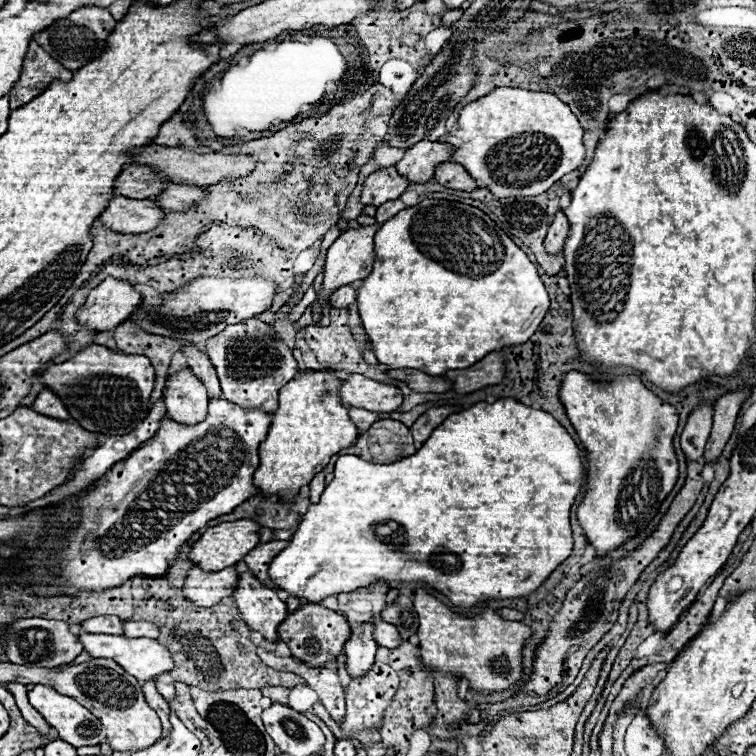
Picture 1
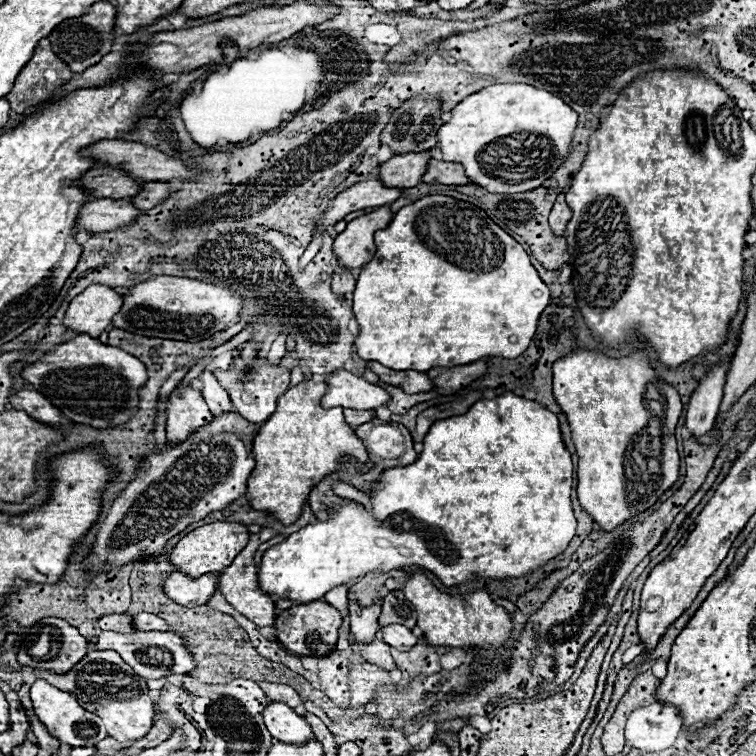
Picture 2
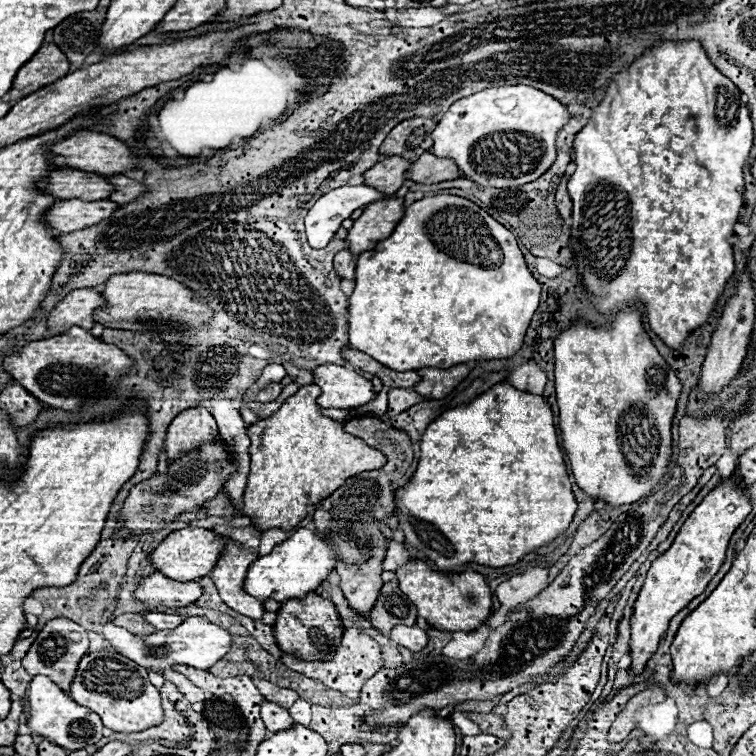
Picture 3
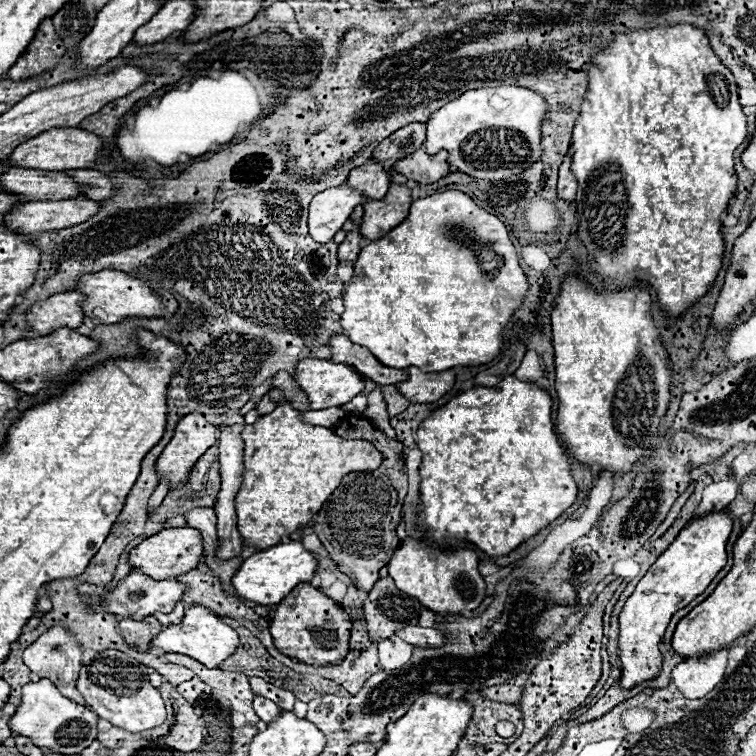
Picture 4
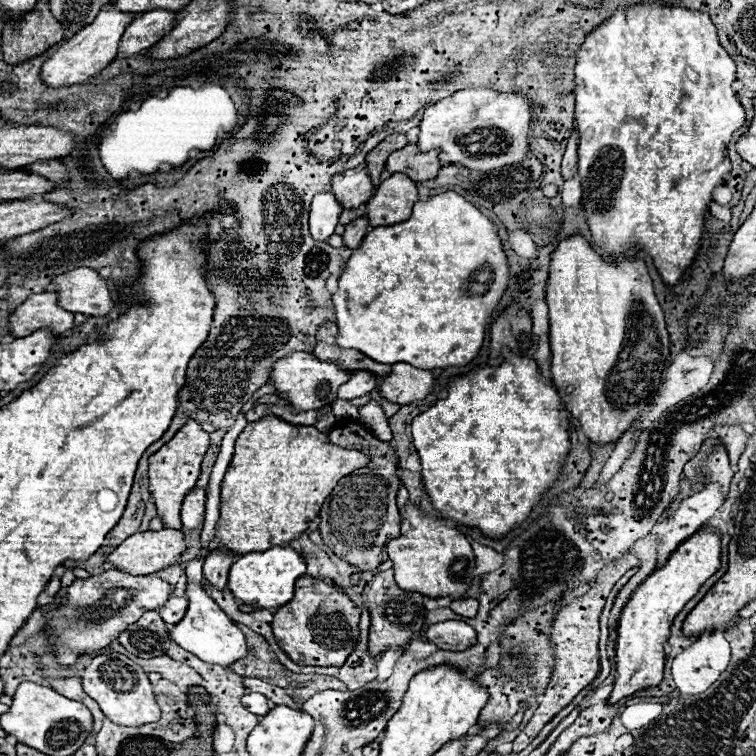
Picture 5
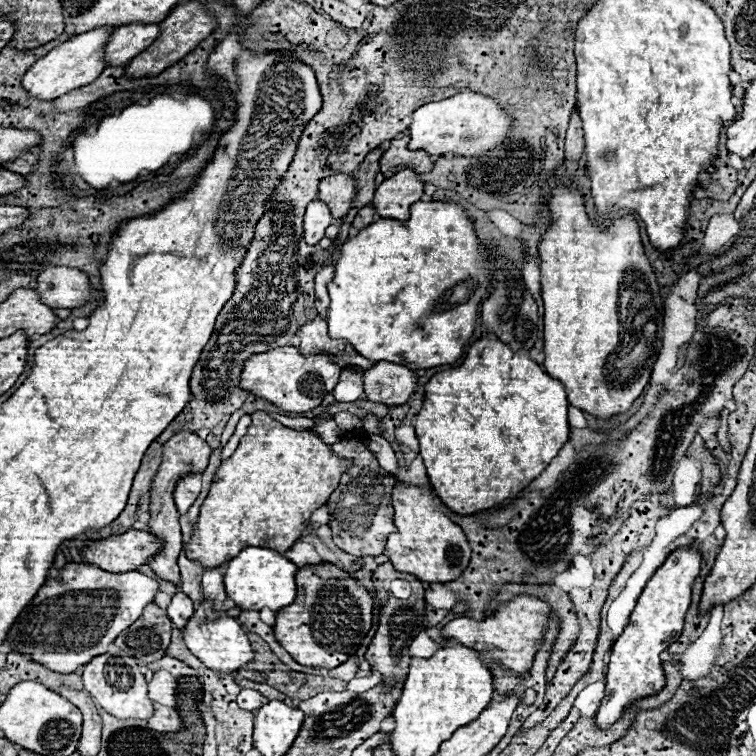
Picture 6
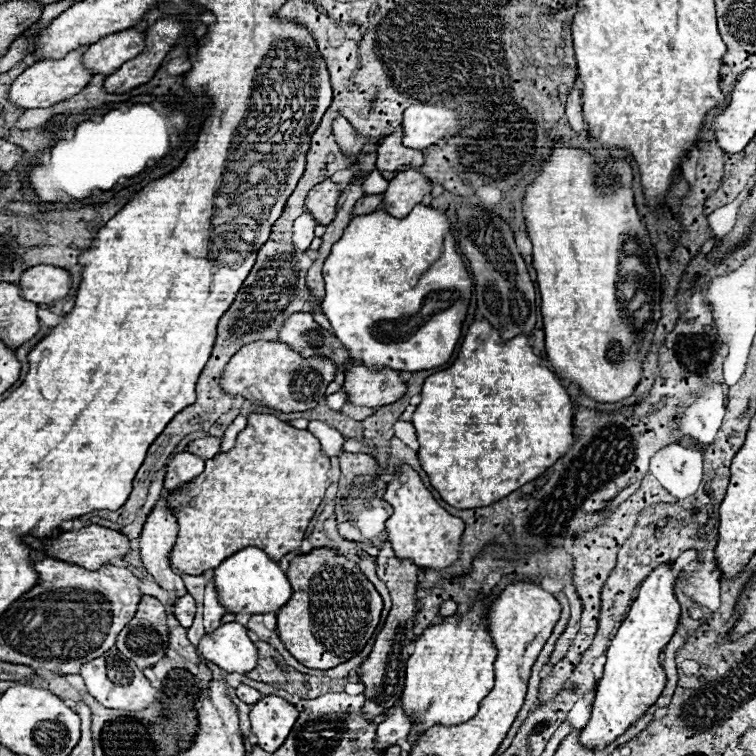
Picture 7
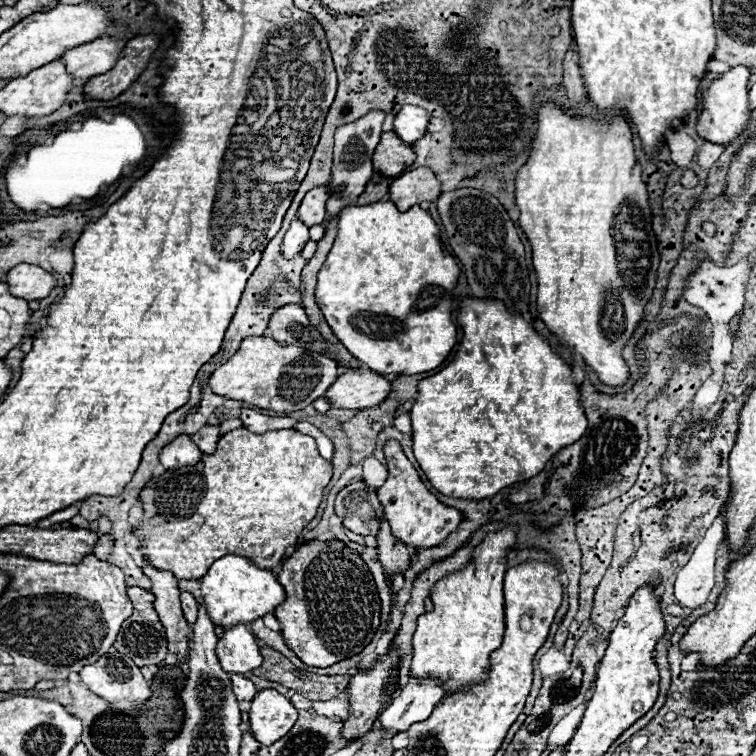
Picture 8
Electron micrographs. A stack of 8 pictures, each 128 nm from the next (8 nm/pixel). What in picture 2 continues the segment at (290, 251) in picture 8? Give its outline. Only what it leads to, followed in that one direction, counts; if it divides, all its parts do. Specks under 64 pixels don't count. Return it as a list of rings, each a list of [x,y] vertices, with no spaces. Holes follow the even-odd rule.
[[[380,178],[364,180],[360,184],[350,186],[346,192],[340,192],[340,196],[332,200],[332,206],[318,220],[312,242],[308,244],[308,250],[300,258],[300,270],[304,270],[306,264],[316,256],[316,252],[318,252],[318,248],[322,244],[322,232],[328,226],[334,226],[338,220],[342,220],[350,212],[392,204],[400,196],[402,196],[400,188],[388,188],[388,186],[384,186],[384,182]]]

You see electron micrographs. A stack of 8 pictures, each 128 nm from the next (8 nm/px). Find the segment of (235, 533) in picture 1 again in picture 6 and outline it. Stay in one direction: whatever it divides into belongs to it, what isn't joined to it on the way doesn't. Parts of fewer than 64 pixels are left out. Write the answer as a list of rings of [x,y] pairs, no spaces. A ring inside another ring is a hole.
[[[130,530],[122,536],[106,540],[88,540],[82,548],[82,556],[108,572],[132,572],[138,570],[148,558],[154,558],[162,550],[162,540],[144,530]]]

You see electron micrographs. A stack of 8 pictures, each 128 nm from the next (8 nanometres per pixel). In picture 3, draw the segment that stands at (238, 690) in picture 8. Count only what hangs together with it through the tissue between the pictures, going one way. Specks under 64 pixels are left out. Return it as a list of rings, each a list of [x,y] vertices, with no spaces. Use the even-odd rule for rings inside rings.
[[[264,702],[260,714],[262,714],[262,720],[264,720],[264,724],[266,724],[266,728],[268,728],[270,732],[290,730],[290,728],[296,724],[294,718],[290,716],[290,712],[288,712],[286,708],[274,704],[274,702]]]

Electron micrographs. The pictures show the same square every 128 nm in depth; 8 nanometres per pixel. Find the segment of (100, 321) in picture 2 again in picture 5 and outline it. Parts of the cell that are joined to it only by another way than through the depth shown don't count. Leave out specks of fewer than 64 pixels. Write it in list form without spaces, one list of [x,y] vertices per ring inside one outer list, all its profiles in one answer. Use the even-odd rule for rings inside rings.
[[[56,292],[30,296],[10,314],[10,330],[14,338],[22,338],[40,328],[52,328],[54,334],[64,334],[74,328],[74,314],[58,306]]]

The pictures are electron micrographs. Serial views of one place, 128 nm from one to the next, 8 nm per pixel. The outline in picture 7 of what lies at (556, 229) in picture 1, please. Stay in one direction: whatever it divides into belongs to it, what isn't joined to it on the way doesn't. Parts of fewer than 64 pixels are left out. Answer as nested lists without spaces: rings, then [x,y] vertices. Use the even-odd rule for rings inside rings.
[[[576,82],[574,84],[574,90],[570,92],[570,96],[568,96],[568,104],[566,104],[566,118],[568,118],[568,122],[570,122],[570,128],[574,130],[574,132],[582,132],[584,128],[586,128],[586,124],[584,124],[584,120],[582,120],[582,102],[580,102],[580,92],[582,88],[580,88],[580,82]]]

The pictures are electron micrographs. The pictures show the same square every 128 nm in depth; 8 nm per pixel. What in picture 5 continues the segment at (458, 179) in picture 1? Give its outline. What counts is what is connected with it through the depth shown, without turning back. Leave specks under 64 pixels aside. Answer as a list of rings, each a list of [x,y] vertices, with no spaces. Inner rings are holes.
[[[408,144],[402,150],[396,150],[388,156],[386,160],[386,170],[396,174],[396,172],[404,172],[406,176],[410,176],[414,182],[424,182],[424,180],[432,180],[438,176],[442,164],[438,160],[438,150],[430,150],[430,152],[420,152],[416,144]]]

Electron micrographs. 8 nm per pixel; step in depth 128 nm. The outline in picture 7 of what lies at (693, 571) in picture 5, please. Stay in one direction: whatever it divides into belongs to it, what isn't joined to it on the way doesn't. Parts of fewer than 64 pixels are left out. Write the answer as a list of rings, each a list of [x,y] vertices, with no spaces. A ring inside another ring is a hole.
[[[662,564],[650,572],[650,576],[640,584],[638,596],[632,602],[632,608],[612,638],[606,656],[608,662],[604,666],[604,674],[598,680],[596,700],[592,706],[592,716],[588,724],[582,728],[580,740],[586,748],[600,748],[602,744],[610,744],[616,740],[622,730],[626,730],[650,704],[658,700],[666,686],[666,674],[658,660],[662,648],[674,636],[680,622],[680,602],[674,596],[674,586],[680,576],[674,574],[672,564]]]

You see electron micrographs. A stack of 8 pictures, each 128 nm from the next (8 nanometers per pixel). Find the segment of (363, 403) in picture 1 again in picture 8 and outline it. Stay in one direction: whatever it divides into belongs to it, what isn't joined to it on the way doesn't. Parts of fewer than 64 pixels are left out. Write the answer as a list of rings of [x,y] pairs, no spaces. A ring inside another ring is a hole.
[[[248,336],[242,340],[240,350],[210,376],[208,384],[220,396],[242,400],[258,408],[274,412],[296,412],[310,406],[316,398],[324,396],[332,382],[338,378],[338,364],[322,354],[306,352],[298,346],[280,346],[266,336]]]

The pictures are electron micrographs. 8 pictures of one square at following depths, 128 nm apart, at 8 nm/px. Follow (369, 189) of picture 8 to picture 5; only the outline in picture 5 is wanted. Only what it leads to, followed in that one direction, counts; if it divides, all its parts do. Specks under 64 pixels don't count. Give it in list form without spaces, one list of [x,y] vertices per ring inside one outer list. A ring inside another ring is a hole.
[[[358,218],[358,220],[350,222],[350,224],[346,224],[346,232],[342,234],[344,246],[348,250],[356,250],[362,244],[366,232],[368,232],[368,220],[366,218]]]

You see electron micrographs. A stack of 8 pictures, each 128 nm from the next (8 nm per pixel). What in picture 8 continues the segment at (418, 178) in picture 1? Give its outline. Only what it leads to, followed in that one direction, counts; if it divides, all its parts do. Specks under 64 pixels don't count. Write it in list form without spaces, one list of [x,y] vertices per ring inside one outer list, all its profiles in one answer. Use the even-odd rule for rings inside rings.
[[[316,186],[312,188],[300,208],[298,208],[298,218],[306,224],[306,226],[316,226],[316,224],[322,224],[324,218],[326,218],[326,200],[330,196],[330,190],[326,186]]]

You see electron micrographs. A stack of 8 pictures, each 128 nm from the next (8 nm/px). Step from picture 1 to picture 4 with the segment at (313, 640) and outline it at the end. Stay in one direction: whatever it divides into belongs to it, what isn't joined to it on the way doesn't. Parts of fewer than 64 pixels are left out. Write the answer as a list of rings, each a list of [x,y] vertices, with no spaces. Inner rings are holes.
[[[298,584],[274,610],[270,622],[270,634],[274,638],[274,646],[286,656],[294,656],[304,664],[336,664],[348,654],[352,622],[344,608],[336,606],[328,596],[324,596],[318,588],[310,584]]]

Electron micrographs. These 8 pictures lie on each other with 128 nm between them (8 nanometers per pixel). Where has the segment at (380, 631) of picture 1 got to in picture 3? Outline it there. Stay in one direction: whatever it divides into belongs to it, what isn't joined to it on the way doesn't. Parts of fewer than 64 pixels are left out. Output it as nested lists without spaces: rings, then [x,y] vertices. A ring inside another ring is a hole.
[[[394,626],[390,630],[390,640],[398,646],[408,648],[410,652],[420,652],[428,644],[428,636],[418,626]]]

